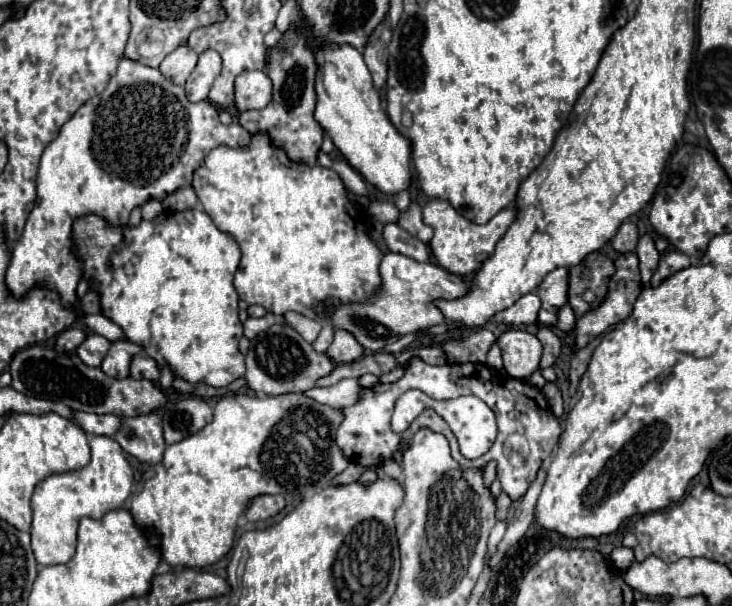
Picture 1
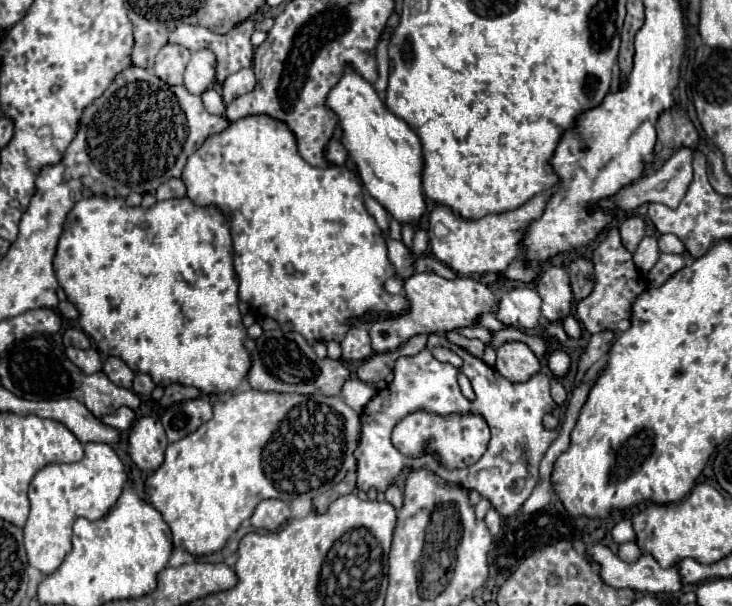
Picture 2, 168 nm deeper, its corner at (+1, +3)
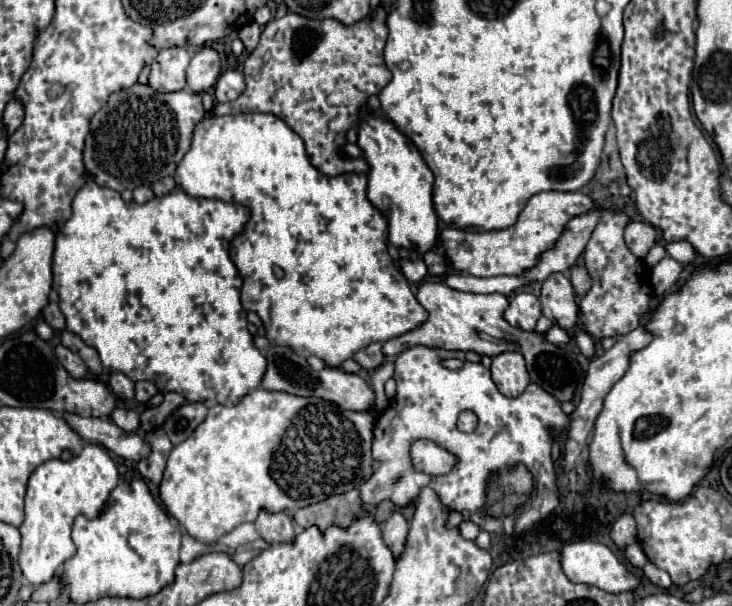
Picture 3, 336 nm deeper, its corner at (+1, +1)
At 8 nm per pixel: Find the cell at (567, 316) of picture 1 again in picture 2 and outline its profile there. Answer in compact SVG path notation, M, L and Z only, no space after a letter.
M568 316L564 322L564 330L570 338L580 338L582 336L582 328L580 328L580 322L574 318L574 316Z

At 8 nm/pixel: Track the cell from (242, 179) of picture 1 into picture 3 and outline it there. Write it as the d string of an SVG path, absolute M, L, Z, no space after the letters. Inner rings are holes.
M274 114L206 116L200 124L196 124L192 146L186 152L186 156L182 158L182 162L178 164L178 168L174 172L174 180L180 190L184 190L186 194L190 194L194 198L216 198L222 202L238 202L250 210L250 220L248 220L246 228L230 244L230 256L232 256L232 262L236 264L240 276L244 278L242 306L246 310L256 312L262 318L264 328L266 328L266 338L272 344L284 344L284 346L296 348L294 352L300 356L306 356L306 358L314 354L314 356L326 360L328 366L338 368L346 358L352 358L352 354L356 350L366 348L370 342L386 342L390 338L396 338L396 336L420 326L428 318L428 312L418 304L418 300L414 298L414 294L408 286L408 280L402 276L402 272L398 272L394 268L394 260L386 250L386 238L388 238L386 218L366 198L366 182L368 182L366 174L342 174L336 178L324 176L308 162L306 152L304 152L304 142L300 140L300 136L296 136L296 132L292 132L292 128L288 128L288 124L284 124L284 120L276 118ZM274 266L284 268L282 280L278 280L274 276Z

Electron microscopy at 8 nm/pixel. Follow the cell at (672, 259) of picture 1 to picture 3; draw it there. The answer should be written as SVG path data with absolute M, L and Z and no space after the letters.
M664 256L652 268L652 286L654 286L654 292L658 296L664 296L666 292L670 292L670 288L674 288L676 282L680 280L680 274L682 274L682 264L676 262L670 256Z

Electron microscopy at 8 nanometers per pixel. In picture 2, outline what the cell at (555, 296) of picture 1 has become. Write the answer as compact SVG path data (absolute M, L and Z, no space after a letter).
M548 266L536 280L542 298L542 316L550 322L562 322L572 308L570 280L564 268Z

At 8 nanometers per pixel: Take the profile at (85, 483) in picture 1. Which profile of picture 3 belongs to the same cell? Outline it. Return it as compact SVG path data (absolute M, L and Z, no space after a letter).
M86 444L80 456L72 460L48 460L32 472L26 490L26 518L20 526L22 548L18 556L24 578L30 584L50 582L58 568L76 554L76 550L70 550L70 530L74 518L78 514L96 518L106 506L116 484L116 464L112 462L110 454L96 444Z

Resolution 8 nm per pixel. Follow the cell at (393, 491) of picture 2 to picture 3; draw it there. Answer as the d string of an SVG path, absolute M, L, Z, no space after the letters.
M394 512L384 524L382 524L382 536L388 548L392 548L394 556L400 556L404 550L404 540L408 534L408 522L400 512Z

